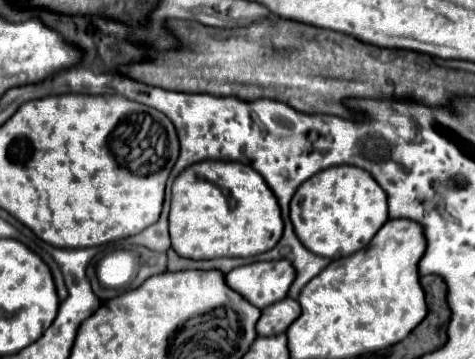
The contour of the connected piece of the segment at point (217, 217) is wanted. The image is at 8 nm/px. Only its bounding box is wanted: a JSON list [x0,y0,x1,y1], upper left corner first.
[169,161,283,259]

